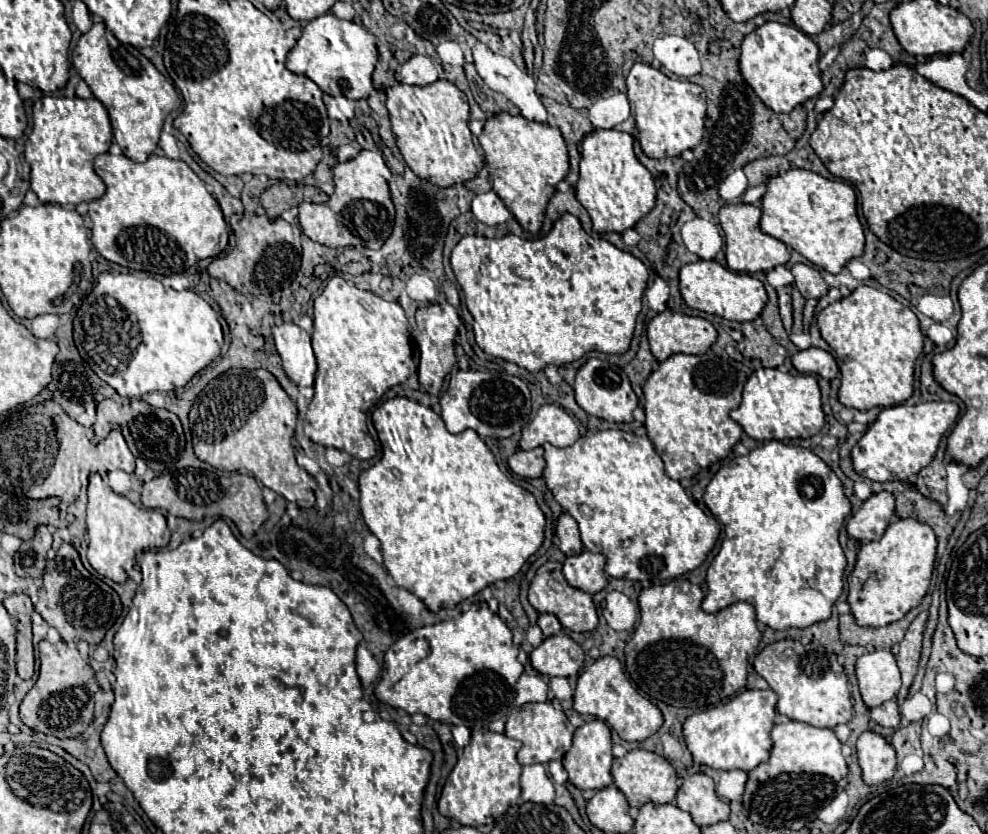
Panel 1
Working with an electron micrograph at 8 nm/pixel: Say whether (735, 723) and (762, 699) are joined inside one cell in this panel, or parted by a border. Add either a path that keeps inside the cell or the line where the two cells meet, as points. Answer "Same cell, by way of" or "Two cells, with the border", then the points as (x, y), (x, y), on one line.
Same cell, by way of (745, 715)

